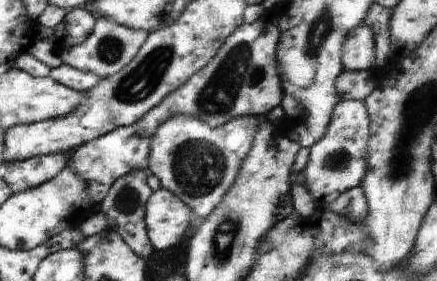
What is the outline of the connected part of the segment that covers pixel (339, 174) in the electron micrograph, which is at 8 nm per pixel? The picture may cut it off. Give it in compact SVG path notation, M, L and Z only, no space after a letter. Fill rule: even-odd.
M347 99L332 112L327 134L315 146L309 147L310 157L303 169L306 189L312 197L329 204L350 188L360 186L368 174L368 140L371 138L371 116L364 101Z

